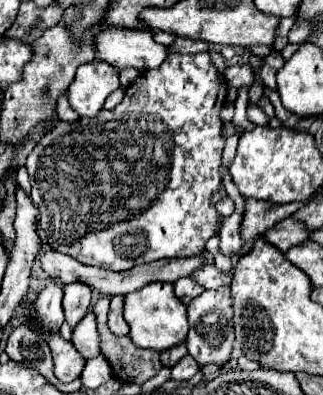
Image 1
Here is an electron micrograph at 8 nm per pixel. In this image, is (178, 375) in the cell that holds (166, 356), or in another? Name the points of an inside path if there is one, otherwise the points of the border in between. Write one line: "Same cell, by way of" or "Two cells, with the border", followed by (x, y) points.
Two cells, with the border (172, 368), (182, 359), (182, 356), (185, 356), (188, 352)

